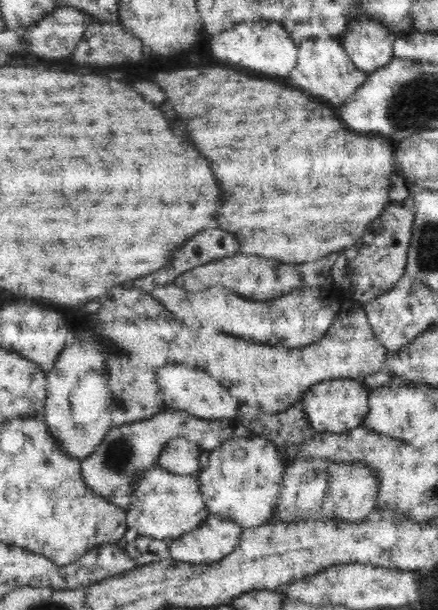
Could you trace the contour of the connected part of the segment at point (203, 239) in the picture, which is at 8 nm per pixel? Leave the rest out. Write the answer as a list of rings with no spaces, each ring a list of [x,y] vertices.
[[[206,229],[206,231],[198,233],[196,237],[192,237],[182,247],[182,251],[176,255],[172,265],[160,269],[148,277],[134,281],[134,285],[138,289],[144,289],[144,291],[164,287],[164,285],[172,283],[184,271],[190,271],[198,265],[206,265],[210,261],[222,260],[236,255],[238,249],[240,249],[238,239],[232,233],[226,233],[224,229]]]

